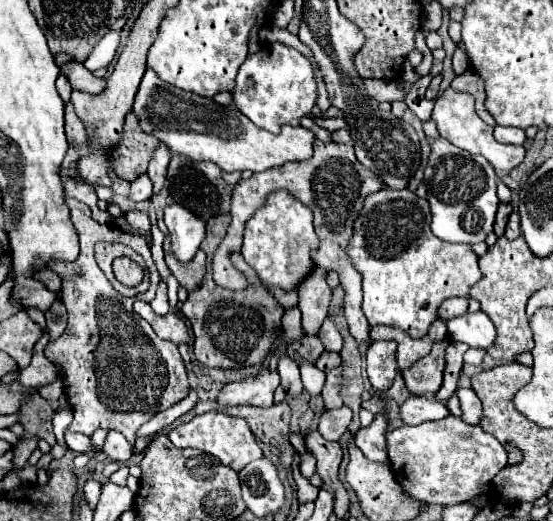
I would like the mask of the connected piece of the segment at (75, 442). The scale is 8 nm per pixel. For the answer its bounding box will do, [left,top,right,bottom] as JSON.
[65,432,95,454]

